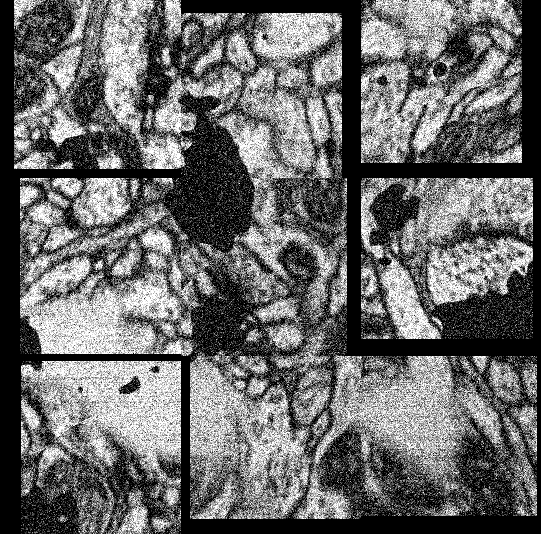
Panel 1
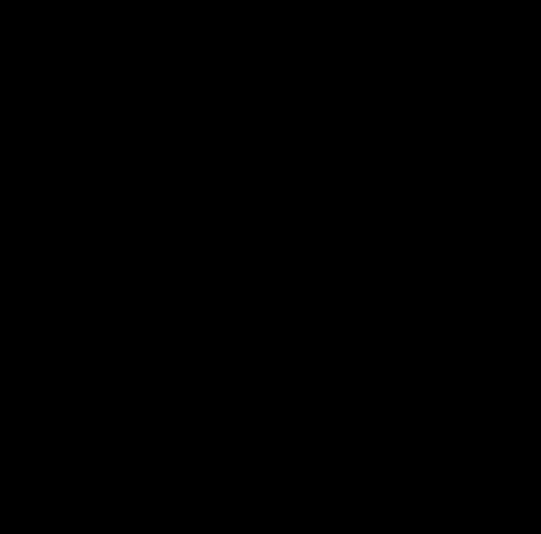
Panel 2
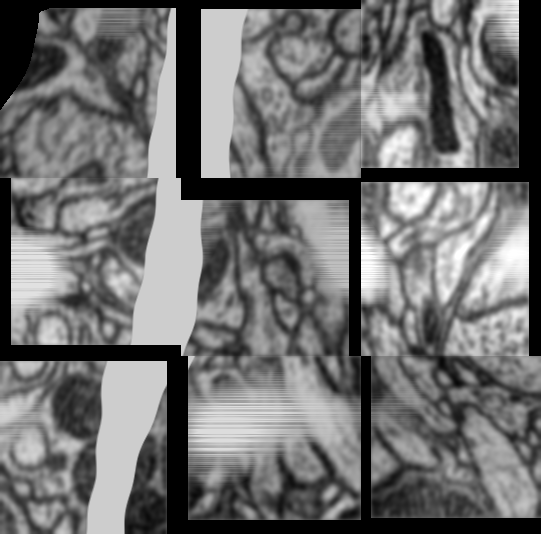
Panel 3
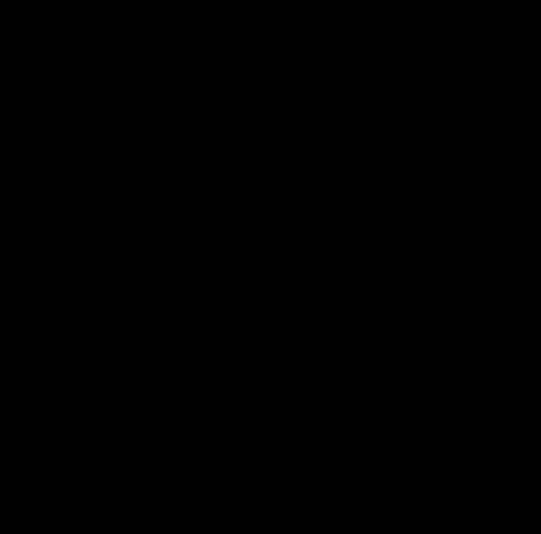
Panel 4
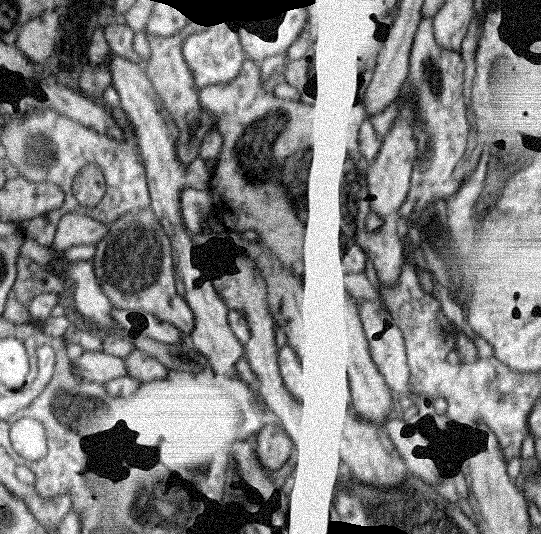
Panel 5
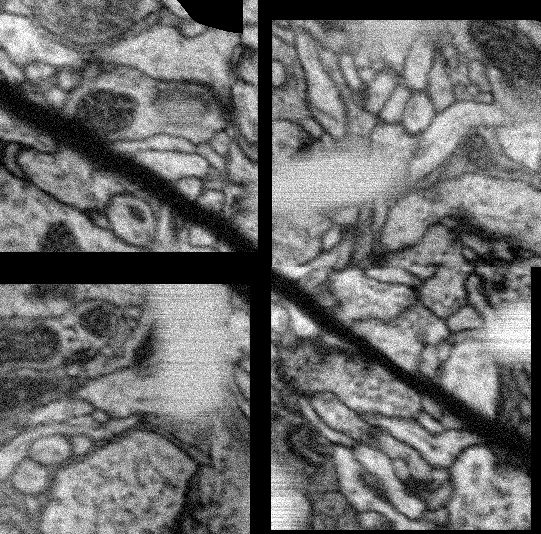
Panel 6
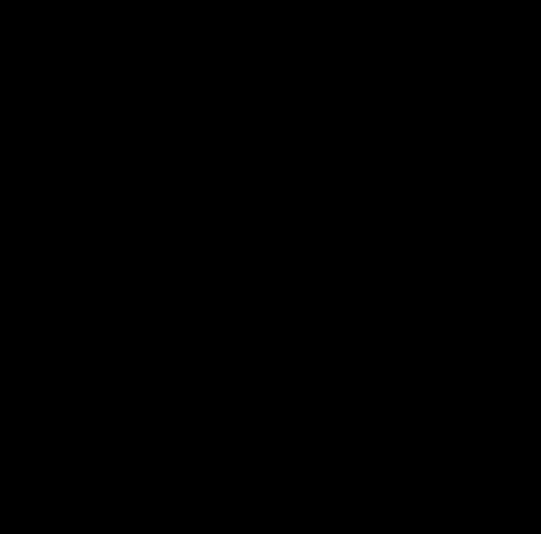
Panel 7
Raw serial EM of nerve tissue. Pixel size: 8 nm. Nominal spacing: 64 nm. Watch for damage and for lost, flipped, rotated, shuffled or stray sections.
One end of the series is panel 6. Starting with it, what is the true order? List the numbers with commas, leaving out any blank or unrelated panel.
6, 1, 3, 5

